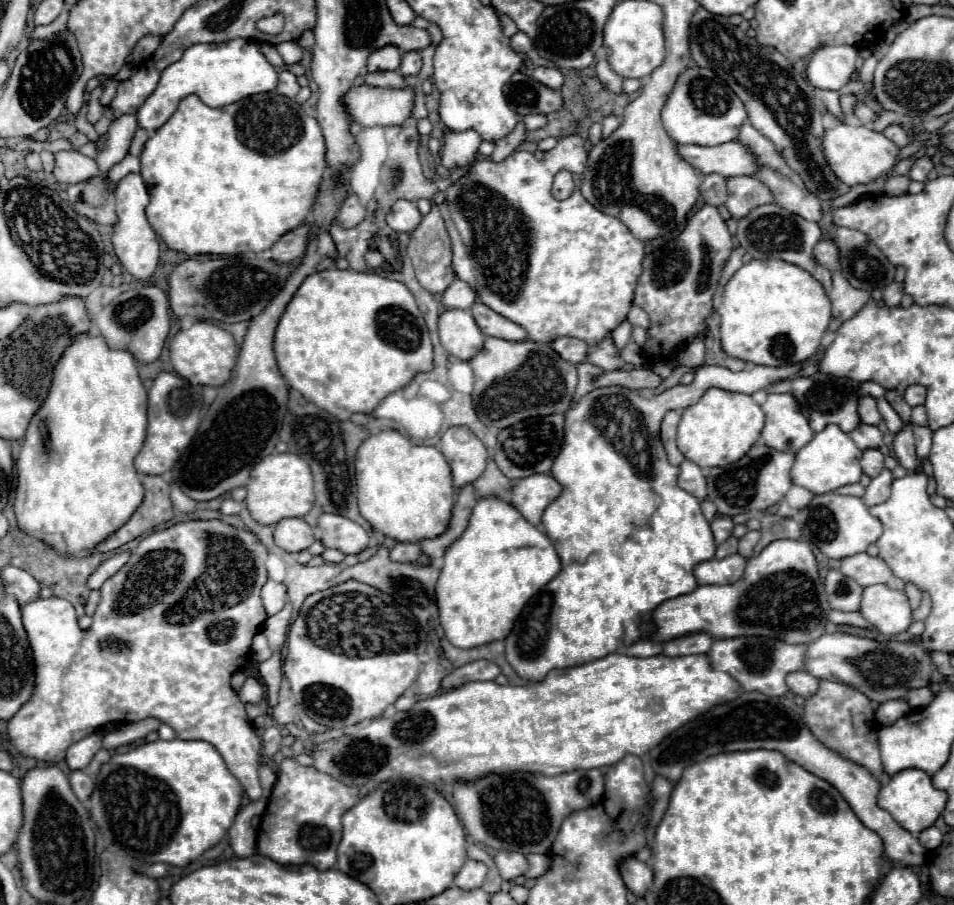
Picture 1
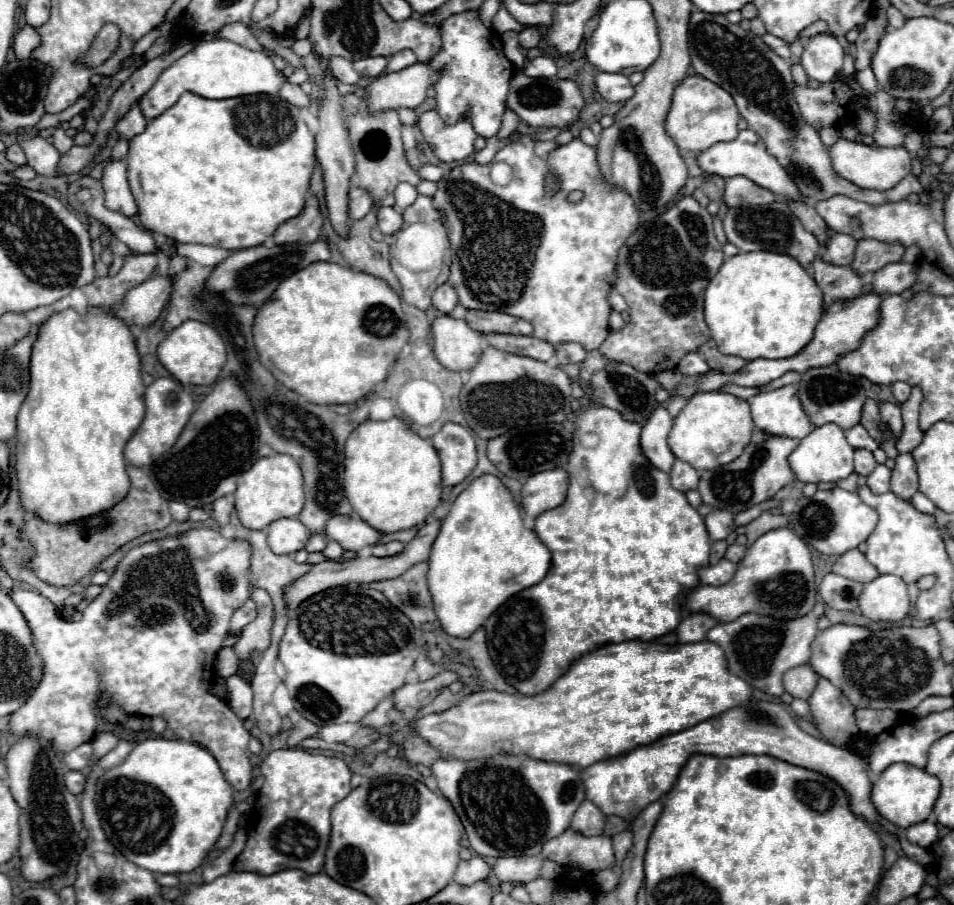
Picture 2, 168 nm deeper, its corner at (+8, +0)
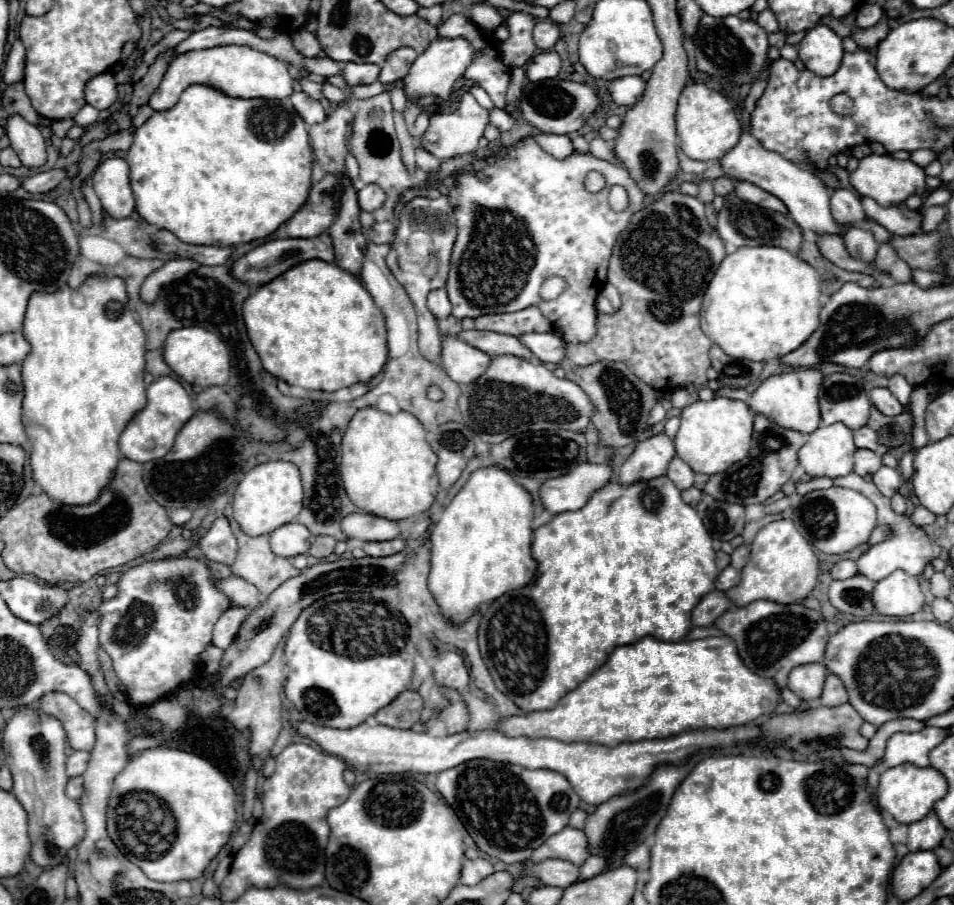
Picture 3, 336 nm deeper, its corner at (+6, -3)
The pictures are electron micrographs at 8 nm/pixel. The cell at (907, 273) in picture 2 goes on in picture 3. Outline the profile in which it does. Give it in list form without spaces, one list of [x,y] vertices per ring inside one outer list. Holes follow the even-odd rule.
[[[885,241],[885,243],[879,245],[875,263],[877,263],[877,267],[881,267],[881,271],[885,271],[897,283],[911,281],[911,267],[907,267],[907,263],[899,259],[899,255],[897,255],[895,247],[891,245],[891,241]]]

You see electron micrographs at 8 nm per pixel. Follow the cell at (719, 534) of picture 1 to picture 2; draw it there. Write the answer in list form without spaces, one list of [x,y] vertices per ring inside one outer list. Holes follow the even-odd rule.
[[[713,510],[711,514],[705,516],[705,524],[707,524],[707,532],[709,538],[715,540],[725,540],[727,534],[735,528],[733,526],[733,514],[731,512],[723,512],[723,510]]]

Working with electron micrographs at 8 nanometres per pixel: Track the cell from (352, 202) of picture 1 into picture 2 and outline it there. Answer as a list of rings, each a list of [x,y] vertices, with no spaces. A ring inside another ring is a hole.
[[[351,188],[349,190],[349,218],[359,220],[373,208],[371,196],[363,188]]]

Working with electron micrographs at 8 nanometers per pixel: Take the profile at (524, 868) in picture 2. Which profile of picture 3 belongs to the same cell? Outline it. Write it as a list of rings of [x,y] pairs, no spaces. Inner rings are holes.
[[[545,859],[541,863],[527,863],[523,871],[527,875],[539,877],[545,885],[561,889],[579,881],[579,865],[563,859]]]

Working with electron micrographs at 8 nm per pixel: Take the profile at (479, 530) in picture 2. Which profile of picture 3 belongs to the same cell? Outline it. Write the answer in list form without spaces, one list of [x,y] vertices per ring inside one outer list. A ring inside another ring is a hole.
[[[483,467],[471,473],[467,483],[459,489],[459,493],[451,499],[451,503],[443,509],[439,521],[433,525],[429,541],[431,541],[431,575],[429,575],[429,591],[437,599],[443,615],[449,615],[453,623],[457,619],[467,619],[477,611],[483,603],[491,603],[493,599],[513,591],[513,587],[523,587],[533,579],[533,563],[531,557],[531,529],[533,519],[533,497],[527,489],[523,489],[505,469],[501,467]]]

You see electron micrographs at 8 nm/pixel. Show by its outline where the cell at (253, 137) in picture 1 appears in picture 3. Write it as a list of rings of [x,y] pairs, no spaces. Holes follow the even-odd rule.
[[[189,85],[183,93],[179,103],[173,109],[167,111],[155,111],[137,131],[135,139],[127,151],[127,163],[131,167],[131,189],[135,193],[135,209],[137,213],[151,225],[157,225],[159,229],[167,229],[173,235],[177,235],[185,243],[193,245],[215,245],[215,247],[233,247],[239,243],[249,243],[255,239],[265,239],[273,231],[277,231],[285,221],[293,217],[293,211],[305,203],[311,187],[311,145],[307,137],[307,129],[303,119],[293,111],[293,105],[289,99],[283,101],[271,101],[271,99],[241,99],[241,97],[229,97],[223,91],[211,87],[211,85]]]

